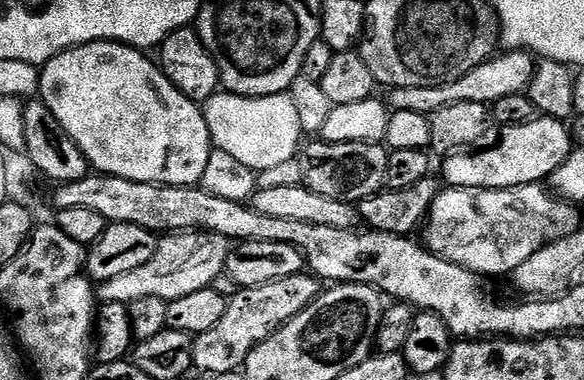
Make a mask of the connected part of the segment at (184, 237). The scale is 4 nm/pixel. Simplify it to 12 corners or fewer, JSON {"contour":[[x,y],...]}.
{"contour":[[159,237],[132,272],[97,283],[97,301],[169,304],[211,289],[227,239]]}

